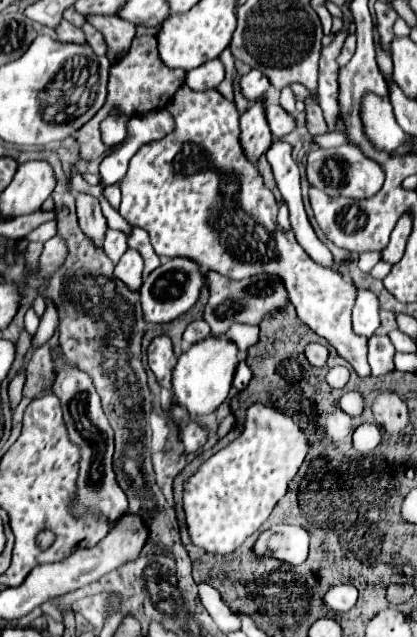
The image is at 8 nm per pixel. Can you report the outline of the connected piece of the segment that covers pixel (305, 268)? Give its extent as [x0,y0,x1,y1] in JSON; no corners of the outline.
[119,86,371,376]

